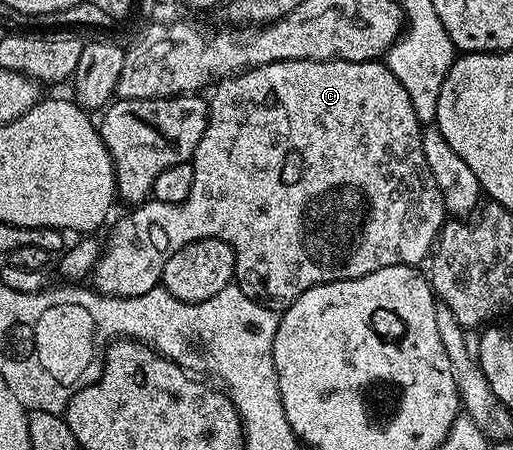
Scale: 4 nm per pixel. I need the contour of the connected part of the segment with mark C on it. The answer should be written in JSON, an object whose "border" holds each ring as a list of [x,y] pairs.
{"border":[[[289,59],[276,61],[268,65],[252,67],[240,75],[232,75],[221,80],[213,88],[214,96],[209,96],[210,116],[208,129],[204,129],[204,137],[200,137],[200,145],[194,150],[194,180],[192,189],[183,203],[160,203],[147,201],[137,204],[131,215],[123,219],[113,220],[114,228],[110,236],[104,239],[104,250],[92,272],[93,290],[102,295],[119,295],[120,297],[140,297],[148,293],[148,289],[159,286],[164,273],[164,265],[172,253],[180,253],[184,245],[195,243],[201,239],[219,239],[234,251],[234,283],[250,299],[256,299],[267,305],[289,305],[300,293],[312,289],[321,283],[331,283],[341,279],[364,277],[376,269],[384,269],[392,265],[404,264],[413,267],[421,264],[431,254],[443,223],[447,222],[448,212],[440,189],[436,185],[436,177],[428,169],[428,161],[422,148],[423,124],[416,117],[416,109],[412,107],[412,97],[408,97],[408,89],[396,81],[394,74],[386,67],[385,62],[375,61],[312,61],[311,59]]]}

